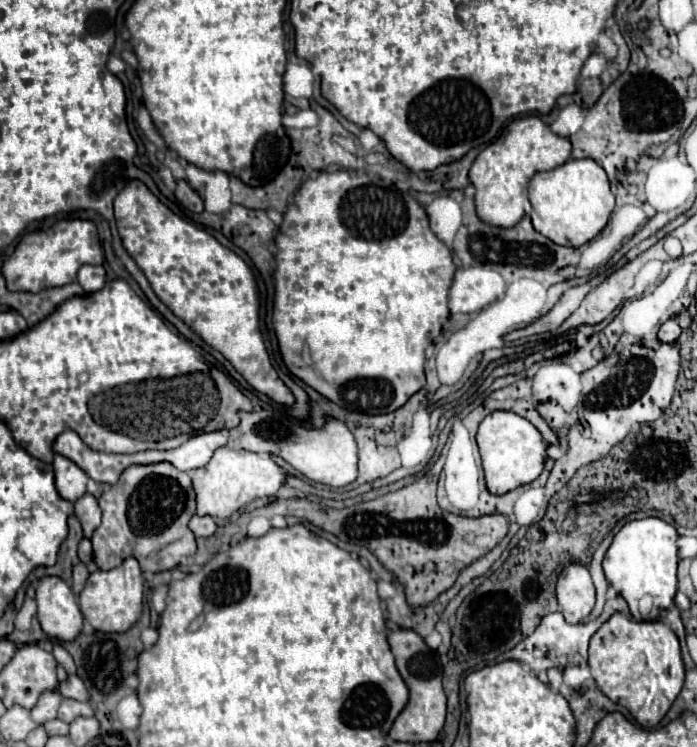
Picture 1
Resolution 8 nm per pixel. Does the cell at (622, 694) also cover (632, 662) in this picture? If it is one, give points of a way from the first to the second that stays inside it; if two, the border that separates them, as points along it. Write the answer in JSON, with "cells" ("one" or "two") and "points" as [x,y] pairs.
{"cells":"one","points":[[623,675]]}

